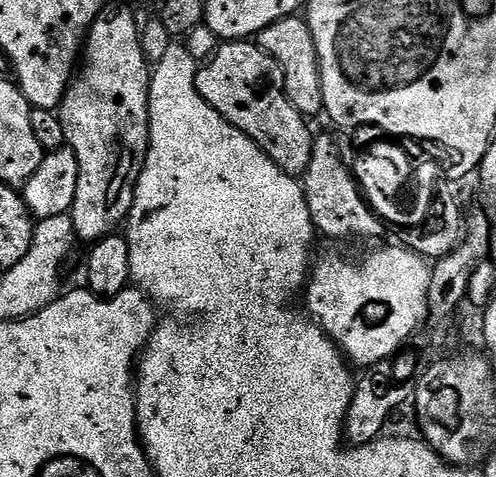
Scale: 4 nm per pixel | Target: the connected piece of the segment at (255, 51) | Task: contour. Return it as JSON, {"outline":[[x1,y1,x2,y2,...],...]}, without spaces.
{"outline":[[248,39,239,41,224,41,221,49,212,57,208,66,201,68,196,74,196,89,210,103,210,107,218,110,227,121,238,131,245,133,258,147,272,160,286,175,297,179,303,178,304,172,310,167,310,155,312,154,312,143,314,132,309,122,290,103,290,99,284,90,282,71,276,60,271,57,265,49]]}

